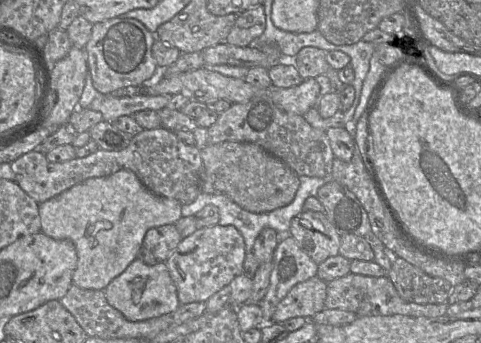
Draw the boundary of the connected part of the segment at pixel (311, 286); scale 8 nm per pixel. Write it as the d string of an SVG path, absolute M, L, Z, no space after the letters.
M314 276L293 286L277 305L271 322L282 323L295 317L307 320L325 309L327 283Z

